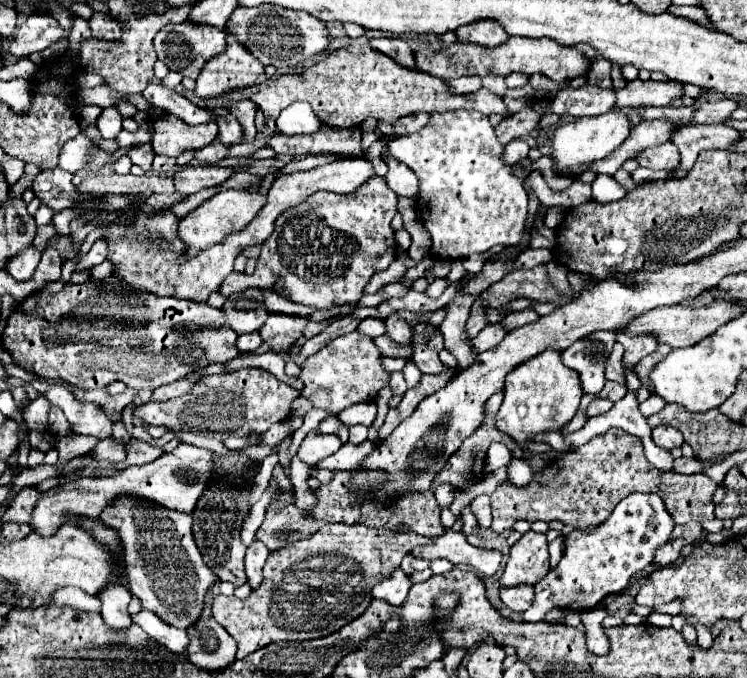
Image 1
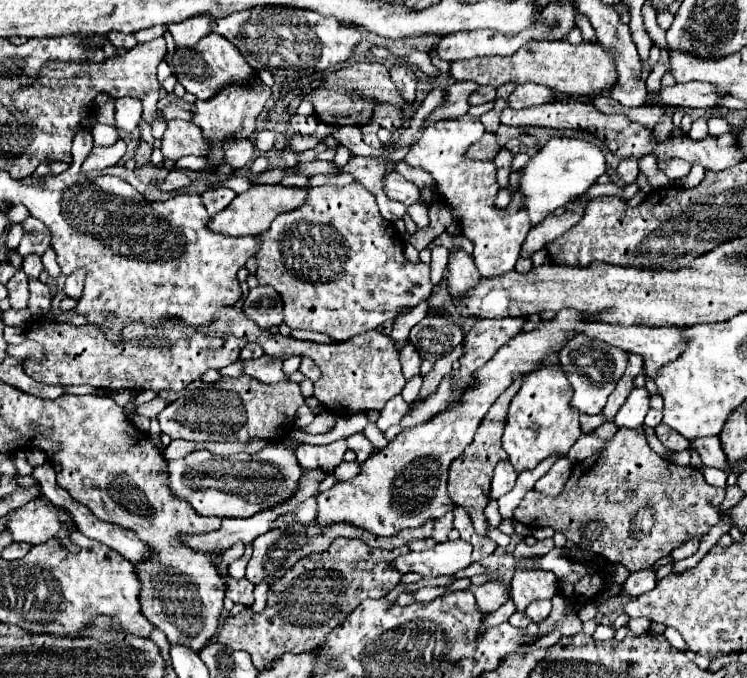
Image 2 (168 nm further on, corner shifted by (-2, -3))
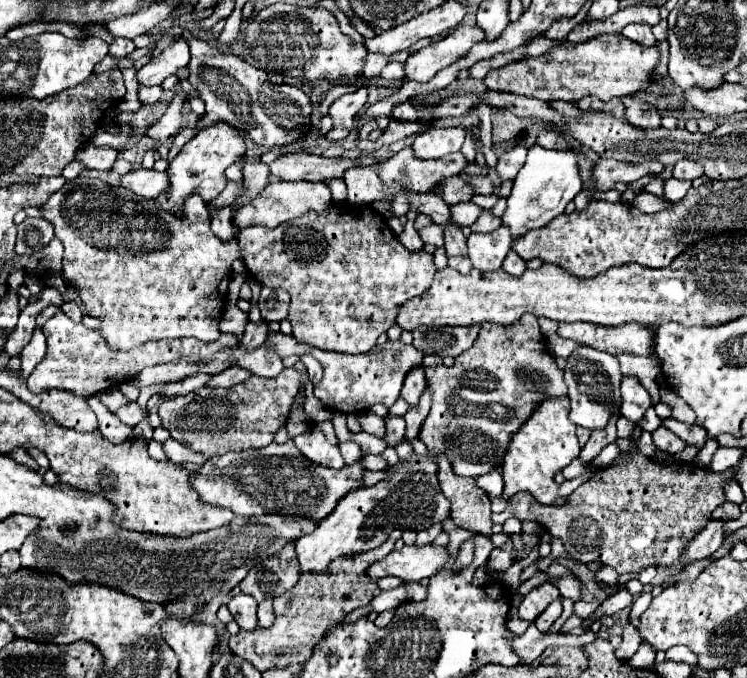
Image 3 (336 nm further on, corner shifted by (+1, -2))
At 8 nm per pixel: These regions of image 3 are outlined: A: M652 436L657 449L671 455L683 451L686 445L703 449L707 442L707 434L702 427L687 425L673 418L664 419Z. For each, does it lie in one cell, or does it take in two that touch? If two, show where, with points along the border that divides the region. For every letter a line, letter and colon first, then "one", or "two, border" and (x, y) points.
A: two, border (661, 424), (674, 432), (686, 444)

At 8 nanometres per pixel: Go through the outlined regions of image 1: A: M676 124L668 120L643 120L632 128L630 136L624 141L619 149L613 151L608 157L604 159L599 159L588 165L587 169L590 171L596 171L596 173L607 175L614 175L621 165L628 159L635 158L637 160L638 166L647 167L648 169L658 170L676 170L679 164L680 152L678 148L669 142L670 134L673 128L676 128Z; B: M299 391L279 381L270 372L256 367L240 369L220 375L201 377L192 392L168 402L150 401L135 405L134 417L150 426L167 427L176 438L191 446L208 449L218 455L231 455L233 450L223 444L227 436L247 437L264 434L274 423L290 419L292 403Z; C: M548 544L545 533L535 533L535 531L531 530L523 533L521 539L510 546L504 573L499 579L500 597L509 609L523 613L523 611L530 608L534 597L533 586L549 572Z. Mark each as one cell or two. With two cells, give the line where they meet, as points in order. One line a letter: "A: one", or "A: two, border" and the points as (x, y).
A: two, border (668, 142), (648, 146), (642, 149), (636, 157)
B: two, border (174, 432), (177, 430), (191, 430), (204, 435), (222, 433), (226, 436)
C: two, border (533, 585), (521, 583), (501, 588)

